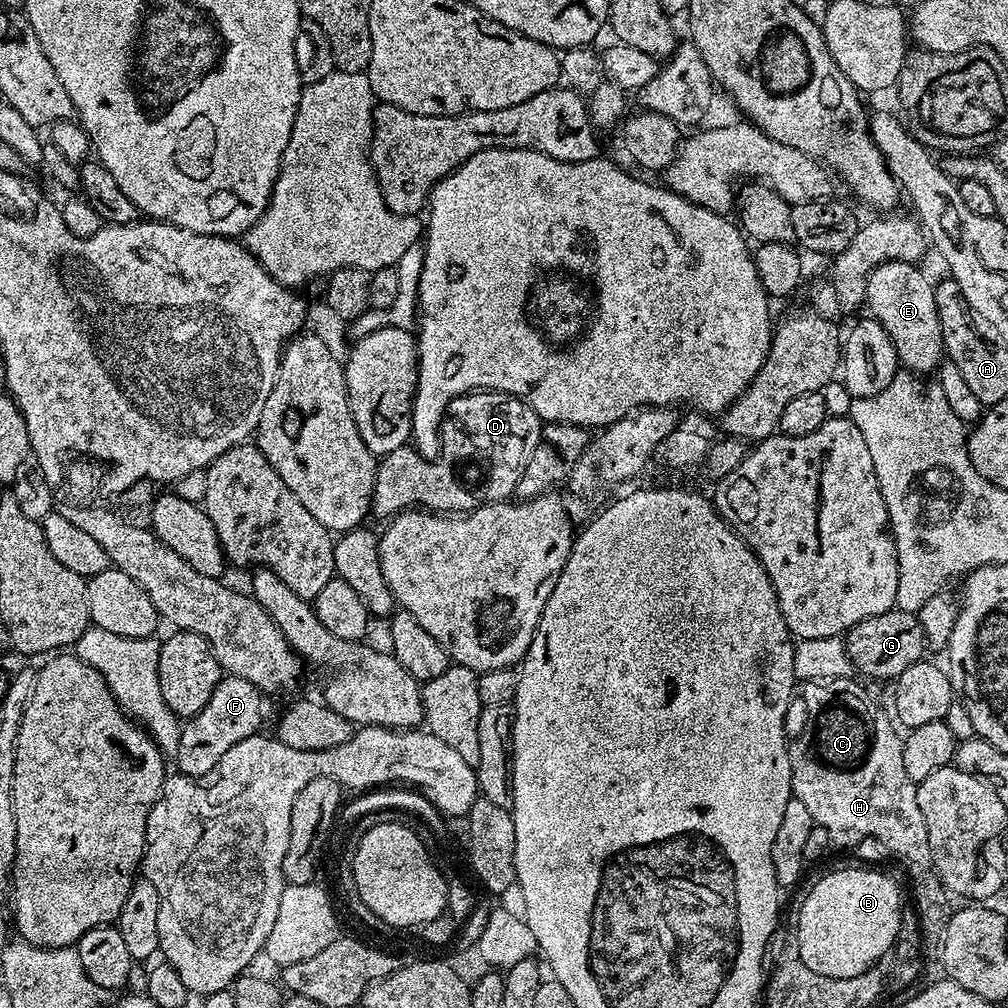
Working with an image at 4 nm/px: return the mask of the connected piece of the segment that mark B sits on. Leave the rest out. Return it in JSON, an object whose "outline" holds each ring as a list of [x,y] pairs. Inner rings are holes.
{"outline":[[[840,868],[826,873],[805,894],[794,923],[802,962],[826,978],[858,978],[890,950],[898,934],[901,907],[900,888],[884,872]]]}

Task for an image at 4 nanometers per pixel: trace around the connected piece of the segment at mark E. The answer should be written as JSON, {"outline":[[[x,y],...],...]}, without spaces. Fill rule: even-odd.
{"outline":[[[887,260],[886,263],[878,265],[868,275],[868,285],[864,298],[866,308],[872,311],[869,312],[871,319],[878,321],[882,330],[886,330],[886,334],[896,351],[897,361],[912,374],[935,373],[946,359],[944,343],[942,342],[942,326],[938,326],[938,306],[934,306],[933,281],[928,281],[916,268],[919,267],[907,260]]]}

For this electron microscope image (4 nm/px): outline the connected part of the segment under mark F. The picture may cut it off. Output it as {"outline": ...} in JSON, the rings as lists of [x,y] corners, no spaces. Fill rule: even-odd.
{"outline":[[[225,675],[221,678],[218,686],[214,686],[214,694],[210,694],[210,702],[206,702],[206,706],[202,706],[202,710],[198,710],[198,714],[191,717],[180,729],[178,754],[174,758],[174,764],[180,767],[177,768],[179,775],[208,777],[218,766],[218,762],[226,754],[226,750],[230,750],[230,746],[238,746],[238,742],[257,735],[261,731],[260,723],[264,720],[263,699],[265,700],[265,697],[260,689],[254,686],[254,682],[241,676]]]}

